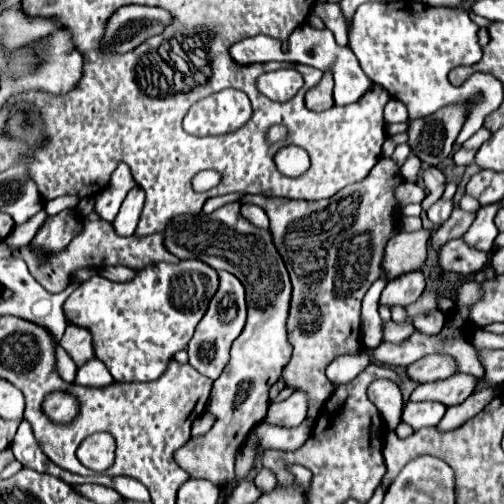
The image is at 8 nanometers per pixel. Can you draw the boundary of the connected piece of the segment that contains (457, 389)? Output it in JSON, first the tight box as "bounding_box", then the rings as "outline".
{"bounding_box":[411,374,477,406],"outline":[[[453,374],[447,380],[419,384],[413,390],[411,400],[413,402],[435,400],[435,402],[441,402],[445,406],[457,406],[473,394],[475,382],[477,382],[477,378],[471,374]]]}

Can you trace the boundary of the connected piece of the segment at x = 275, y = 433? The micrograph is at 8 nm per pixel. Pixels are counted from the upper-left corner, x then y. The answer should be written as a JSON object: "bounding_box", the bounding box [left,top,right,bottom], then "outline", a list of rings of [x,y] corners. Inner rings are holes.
{"bounding_box":[257,418,311,450],"outline":[[[307,418],[303,424],[297,428],[281,428],[281,426],[269,426],[269,424],[259,424],[257,434],[259,434],[259,450],[267,448],[281,448],[281,450],[295,450],[305,444],[305,440],[311,434],[311,418]]]}

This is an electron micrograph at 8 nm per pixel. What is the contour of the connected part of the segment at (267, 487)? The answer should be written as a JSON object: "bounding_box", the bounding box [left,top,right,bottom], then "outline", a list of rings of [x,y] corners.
{"bounding_box":[255,468,277,492],"outline":[[[261,468],[255,476],[255,484],[261,488],[261,492],[271,492],[271,488],[277,486],[277,478],[269,468]]]}

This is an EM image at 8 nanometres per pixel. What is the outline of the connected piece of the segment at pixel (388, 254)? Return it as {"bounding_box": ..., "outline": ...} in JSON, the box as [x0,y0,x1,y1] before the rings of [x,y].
{"bounding_box":[381,228,431,280],"outline":[[[425,228],[417,232],[399,232],[387,242],[381,264],[381,270],[387,280],[419,270],[425,264],[429,234],[431,230]]]}

